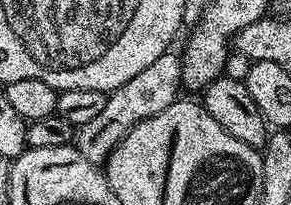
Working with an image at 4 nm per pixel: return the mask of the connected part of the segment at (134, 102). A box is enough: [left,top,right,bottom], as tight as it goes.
[76,52,182,164]

